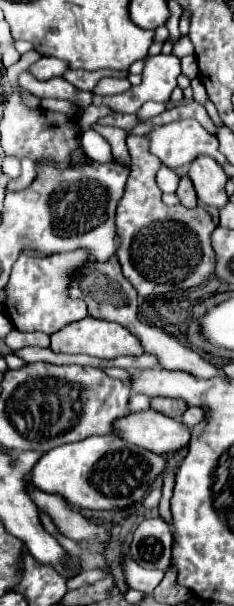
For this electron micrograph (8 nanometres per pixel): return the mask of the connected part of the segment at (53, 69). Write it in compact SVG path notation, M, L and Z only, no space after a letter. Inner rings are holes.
M43 56L33 66L29 66L27 72L33 74L37 80L49 80L49 78L55 78L55 76L63 76L65 70L67 70L67 64L59 62L59 58Z

